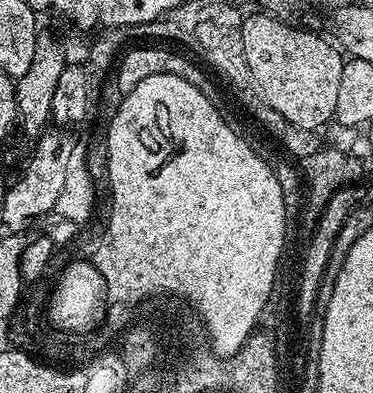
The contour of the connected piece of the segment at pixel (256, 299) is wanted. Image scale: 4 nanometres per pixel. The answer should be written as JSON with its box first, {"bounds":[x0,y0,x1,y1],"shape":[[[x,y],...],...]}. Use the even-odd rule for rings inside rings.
{"bounds":[93,74,289,355],"shape":[[[162,74],[161,76],[149,76],[149,80],[141,80],[141,84],[137,84],[137,88],[133,88],[133,92],[122,95],[119,107],[115,110],[115,115],[111,118],[111,123],[106,123],[106,130],[109,132],[111,138],[111,147],[109,147],[109,161],[111,161],[111,175],[113,180],[113,189],[115,190],[115,218],[111,221],[111,230],[105,235],[105,240],[101,240],[103,250],[99,250],[93,256],[93,261],[97,272],[101,272],[101,276],[105,276],[105,284],[107,285],[107,293],[116,303],[131,304],[134,298],[140,298],[144,292],[151,290],[176,290],[176,292],[189,292],[189,296],[193,300],[197,300],[199,309],[205,308],[203,319],[207,318],[209,328],[215,333],[212,348],[218,353],[223,349],[225,355],[238,344],[244,337],[245,331],[249,329],[249,323],[254,322],[254,314],[257,313],[259,306],[263,304],[263,297],[266,297],[267,290],[271,287],[271,274],[274,270],[275,258],[279,254],[280,234],[284,234],[289,230],[289,215],[285,212],[285,200],[281,196],[281,184],[277,184],[277,176],[275,175],[272,163],[266,162],[245,139],[242,138],[243,134],[240,131],[233,129],[223,118],[223,110],[218,105],[214,106],[212,99],[202,93],[197,88],[193,88],[193,84],[189,84],[189,80],[185,80],[181,76],[173,76],[172,74]]]}

